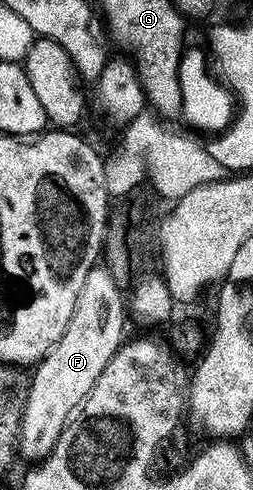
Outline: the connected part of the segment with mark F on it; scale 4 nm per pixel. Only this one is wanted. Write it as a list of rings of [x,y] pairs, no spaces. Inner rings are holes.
[[[91,268],[81,298],[77,298],[73,318],[69,318],[69,326],[65,326],[65,334],[61,334],[47,355],[34,365],[19,427],[17,452],[22,459],[24,456],[31,462],[38,462],[51,454],[67,421],[75,415],[83,399],[93,390],[97,378],[101,378],[101,370],[105,370],[115,351],[124,343],[125,296],[119,293],[119,288],[120,281],[116,280],[110,268]]]

